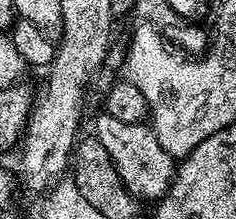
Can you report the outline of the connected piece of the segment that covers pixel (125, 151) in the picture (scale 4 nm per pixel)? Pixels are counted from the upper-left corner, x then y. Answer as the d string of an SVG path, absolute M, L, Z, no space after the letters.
M100 114L95 120L93 135L105 150L109 150L109 158L113 158L113 166L117 166L117 174L132 196L151 200L150 202L162 200L171 188L171 181L175 179L177 164L167 153L165 146L157 142L154 130L146 123L121 122L112 116Z

